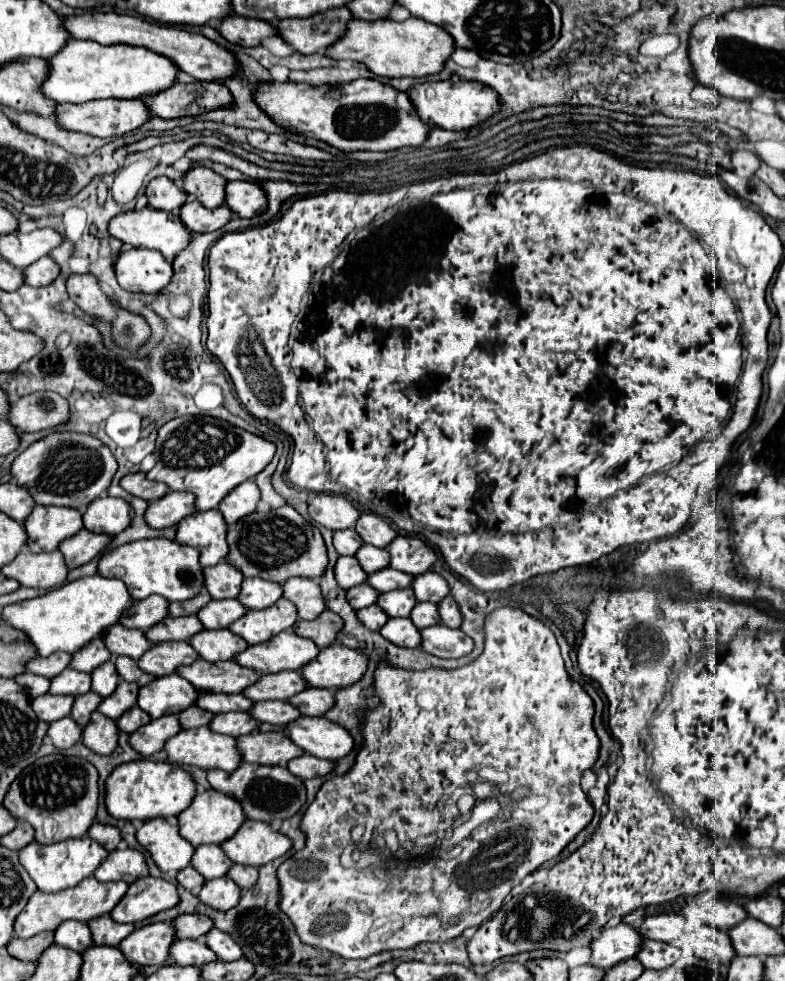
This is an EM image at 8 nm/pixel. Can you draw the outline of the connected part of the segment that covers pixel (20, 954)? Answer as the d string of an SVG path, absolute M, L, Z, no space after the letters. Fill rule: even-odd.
M40 932L28 940L22 940L22 938L12 938L10 944L6 946L8 954L18 958L18 960L28 960L28 962L34 962L42 950L46 950L50 944L52 944L52 938L54 934L52 932Z

